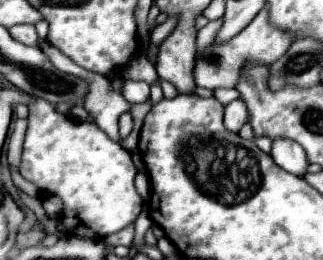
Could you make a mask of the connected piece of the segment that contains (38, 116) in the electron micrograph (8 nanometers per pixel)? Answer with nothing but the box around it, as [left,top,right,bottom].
[20,97,142,239]

